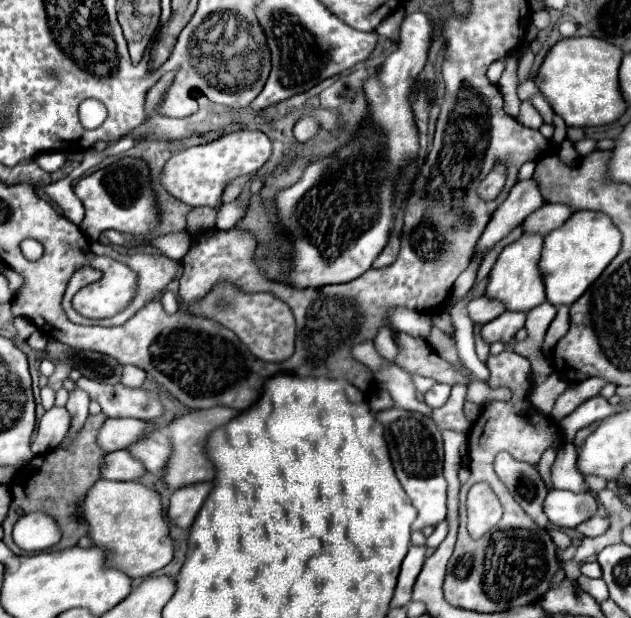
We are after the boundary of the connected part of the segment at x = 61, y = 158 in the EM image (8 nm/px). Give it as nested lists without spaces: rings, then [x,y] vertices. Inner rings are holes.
[[[50,151],[38,154],[37,164],[45,171],[51,173],[51,168],[61,168],[63,162],[66,162],[66,155],[60,151]],[[53,152],[53,153],[50,153]]]

